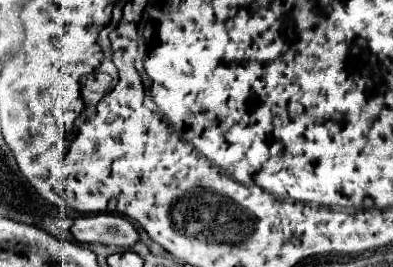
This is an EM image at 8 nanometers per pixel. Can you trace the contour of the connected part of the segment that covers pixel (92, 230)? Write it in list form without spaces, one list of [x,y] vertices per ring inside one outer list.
[[[100,213],[90,217],[80,217],[70,227],[74,239],[84,245],[100,243],[100,245],[116,245],[124,249],[132,249],[140,239],[136,227],[120,215]]]

